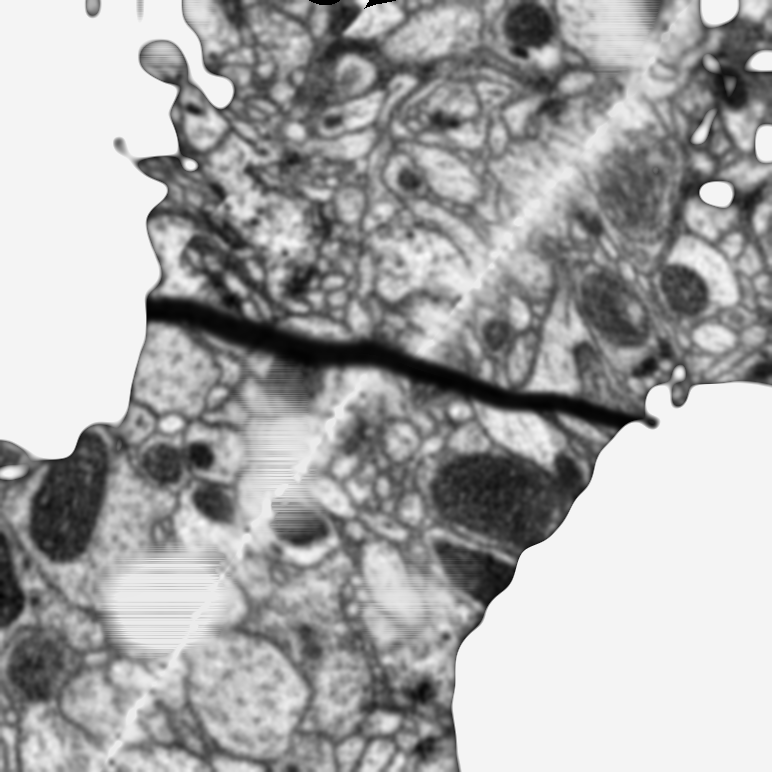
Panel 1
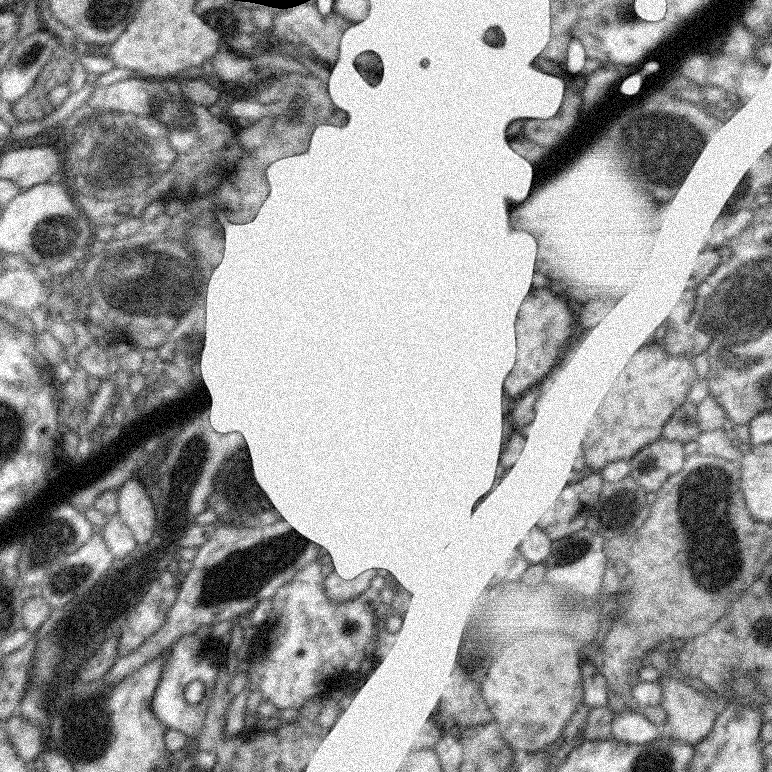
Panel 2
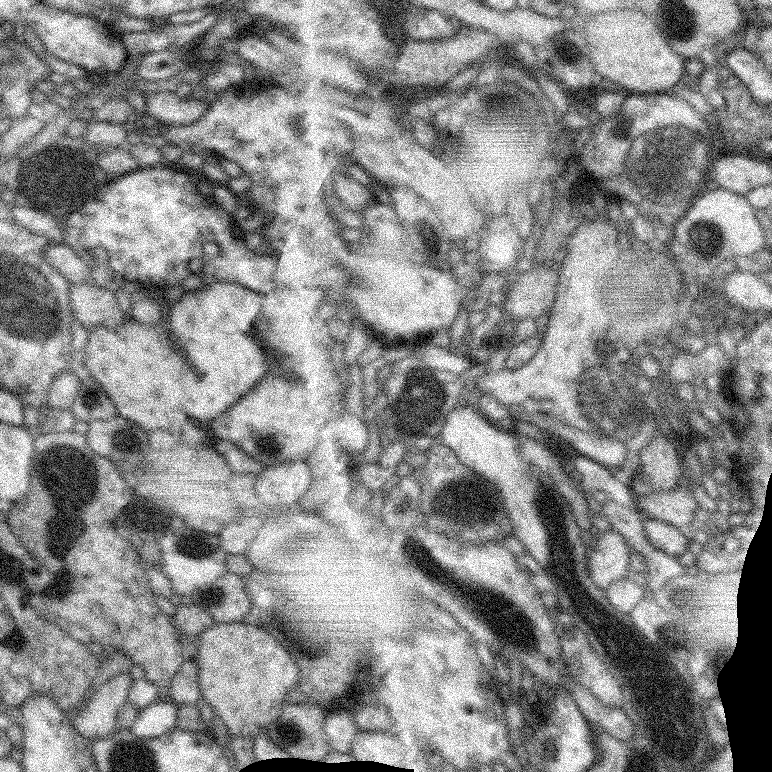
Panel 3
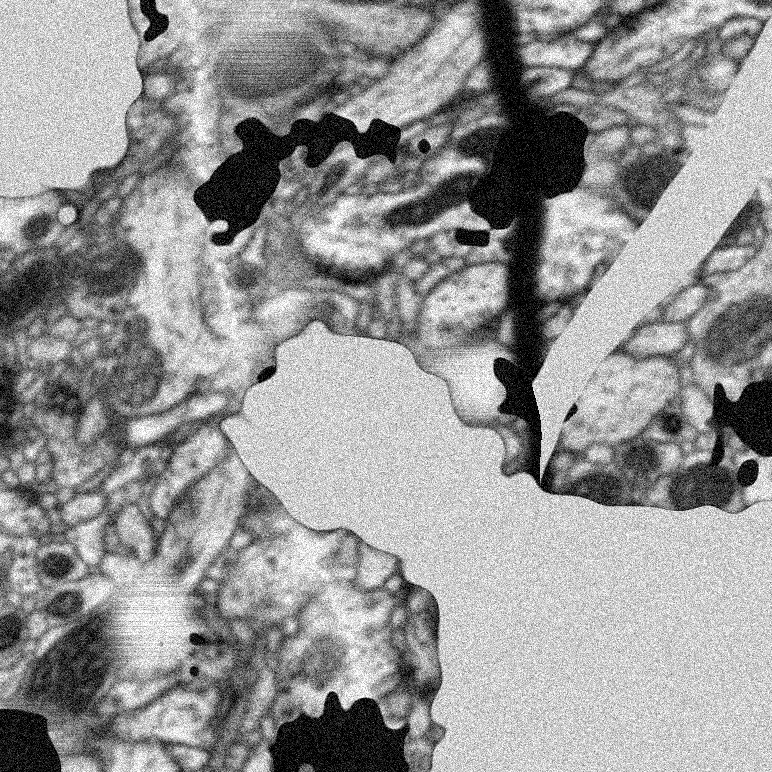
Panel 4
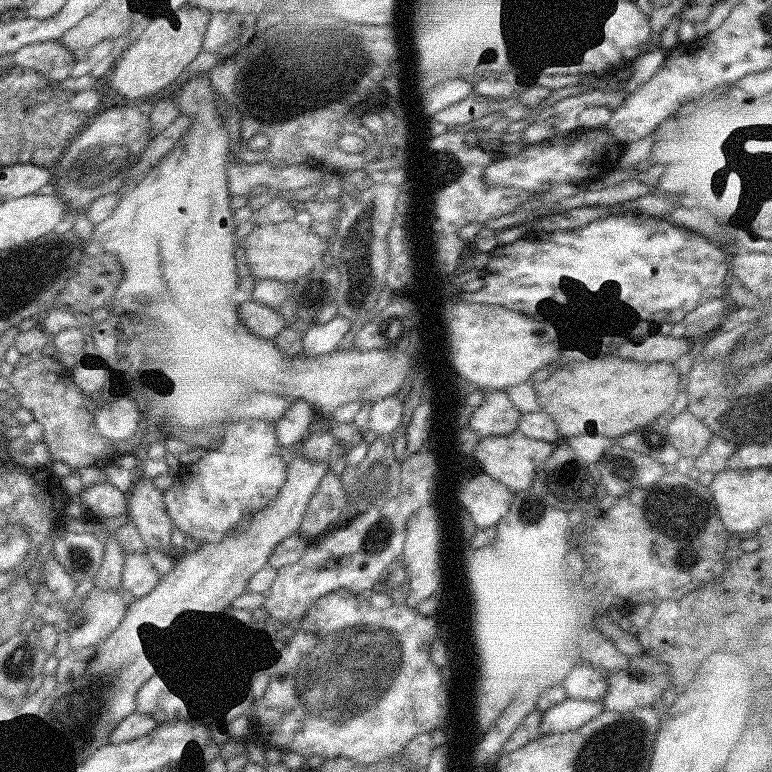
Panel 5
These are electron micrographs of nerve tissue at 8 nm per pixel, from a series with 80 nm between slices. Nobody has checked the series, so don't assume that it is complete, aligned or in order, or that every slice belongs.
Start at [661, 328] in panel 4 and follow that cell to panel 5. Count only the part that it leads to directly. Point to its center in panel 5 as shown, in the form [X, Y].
[656, 348]

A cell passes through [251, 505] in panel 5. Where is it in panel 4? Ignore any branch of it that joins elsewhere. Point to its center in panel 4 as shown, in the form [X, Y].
[205, 449]

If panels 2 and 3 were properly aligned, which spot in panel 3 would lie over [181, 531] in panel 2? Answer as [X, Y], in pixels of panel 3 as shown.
[557, 572]

